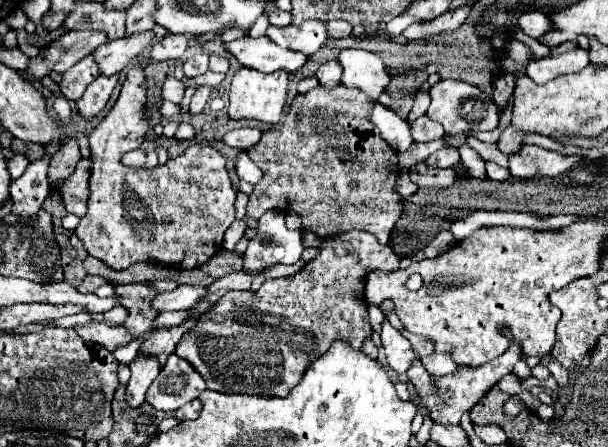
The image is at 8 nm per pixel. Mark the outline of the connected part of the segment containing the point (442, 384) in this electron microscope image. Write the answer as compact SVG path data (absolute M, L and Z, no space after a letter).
M513 343L507 353L503 353L499 359L493 359L491 363L485 363L481 367L457 367L455 373L451 375L441 375L441 377L435 377L433 385L431 385L431 375L429 371L419 363L415 361L413 367L409 367L407 371L407 377L409 381L415 385L417 389L417 395L419 395L419 401L421 405L429 411L429 417L433 419L433 423L441 423L441 425L459 425L461 421L461 415L465 411L471 411L473 405L477 405L489 391L493 385L499 383L499 379L507 373L513 371L513 365L521 359L519 355L519 345Z

